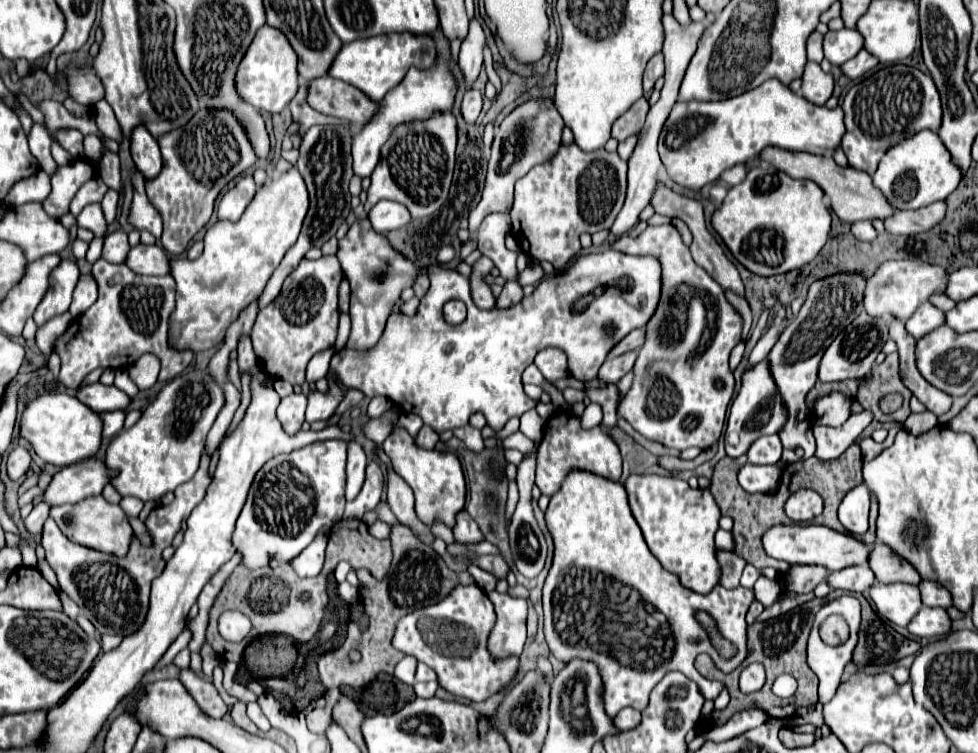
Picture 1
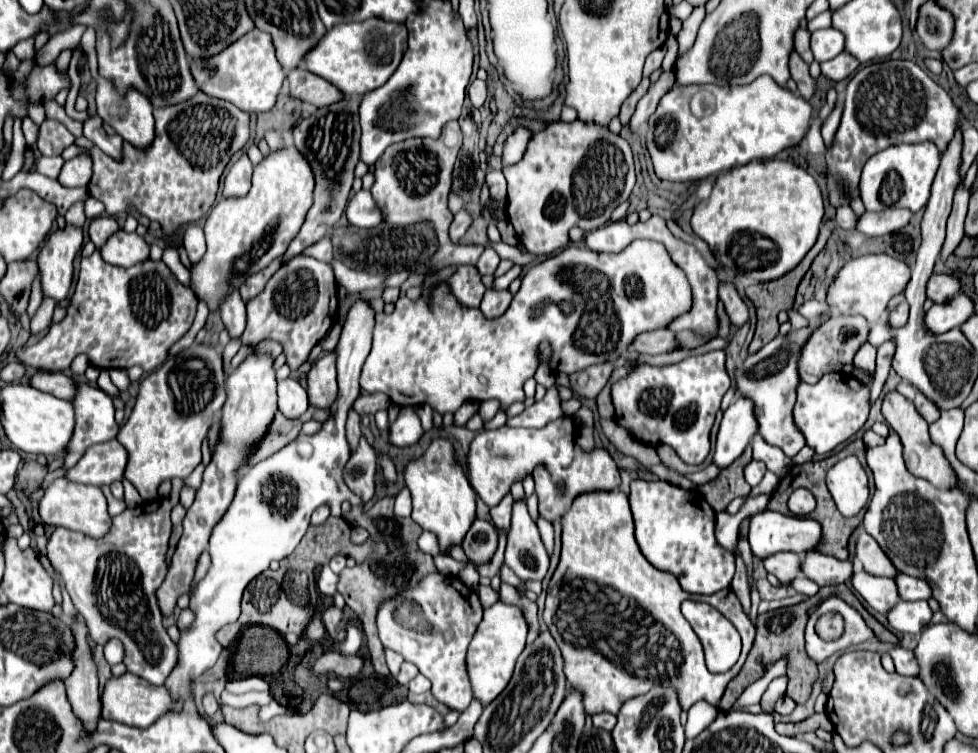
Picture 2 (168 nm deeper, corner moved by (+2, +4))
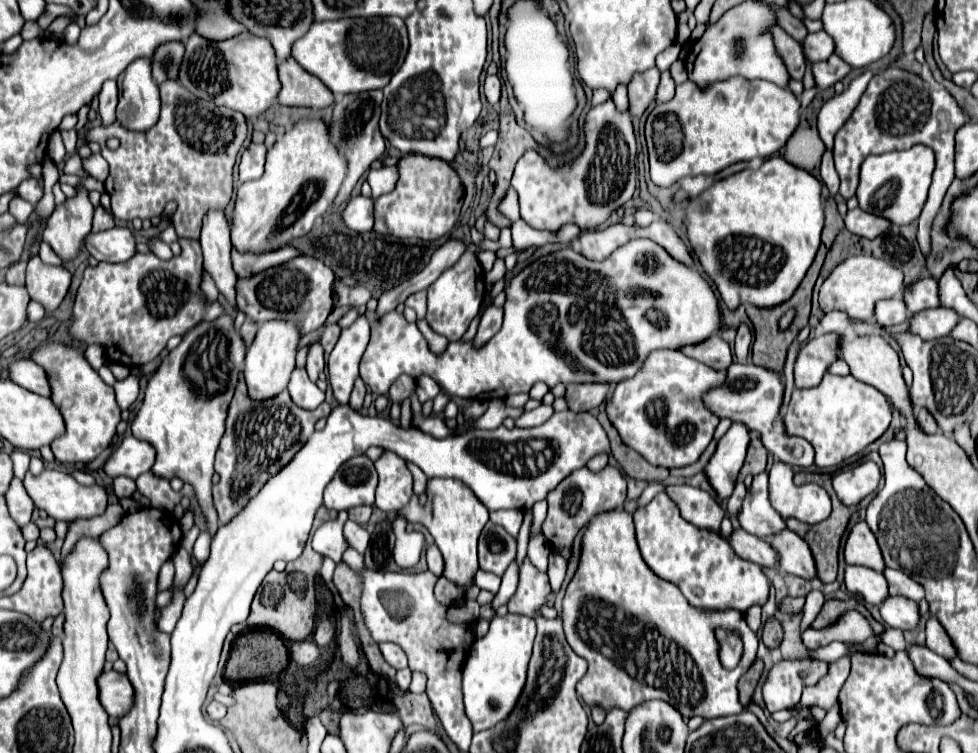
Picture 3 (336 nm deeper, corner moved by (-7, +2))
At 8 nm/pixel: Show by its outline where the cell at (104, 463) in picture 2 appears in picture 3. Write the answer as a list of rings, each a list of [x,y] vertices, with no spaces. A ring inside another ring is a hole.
[[[126,436],[122,440],[122,444],[106,460],[104,470],[112,478],[116,478],[116,476],[138,478],[140,474],[152,470],[154,458],[156,458],[156,454],[154,454],[152,444],[138,440],[134,436]]]

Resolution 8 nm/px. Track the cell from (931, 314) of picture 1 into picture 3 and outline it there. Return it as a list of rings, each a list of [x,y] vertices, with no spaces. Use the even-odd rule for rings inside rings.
[[[894,296],[888,300],[878,300],[878,304],[876,304],[876,322],[878,324],[892,326],[892,324],[902,324],[906,320],[908,320],[908,310],[900,296]]]

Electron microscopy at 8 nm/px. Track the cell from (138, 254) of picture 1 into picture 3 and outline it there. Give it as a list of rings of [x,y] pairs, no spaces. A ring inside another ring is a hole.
[[[128,228],[90,232],[84,244],[98,262],[126,262],[136,254],[136,242]]]

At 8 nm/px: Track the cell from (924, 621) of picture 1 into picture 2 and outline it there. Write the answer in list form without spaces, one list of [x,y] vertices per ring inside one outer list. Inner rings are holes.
[[[925,600],[899,602],[889,614],[889,624],[901,634],[919,634],[933,618],[933,612]]]

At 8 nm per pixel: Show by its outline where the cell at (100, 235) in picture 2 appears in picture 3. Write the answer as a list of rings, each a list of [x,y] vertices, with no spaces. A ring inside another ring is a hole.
[[[102,206],[96,208],[94,212],[94,226],[92,226],[92,232],[100,232],[100,230],[108,230],[114,226],[114,218],[110,212],[106,212]]]

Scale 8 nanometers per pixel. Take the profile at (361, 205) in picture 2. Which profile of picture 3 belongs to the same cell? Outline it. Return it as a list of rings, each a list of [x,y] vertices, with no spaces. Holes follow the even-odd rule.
[[[354,196],[340,216],[342,222],[354,232],[370,232],[374,226],[374,202],[366,196]]]

